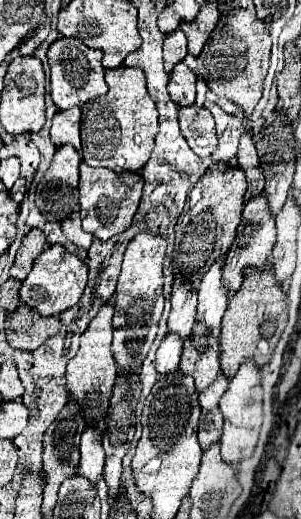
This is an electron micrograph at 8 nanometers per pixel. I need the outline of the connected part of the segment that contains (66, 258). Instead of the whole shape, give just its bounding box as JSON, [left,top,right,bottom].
[19,244,89,316]

